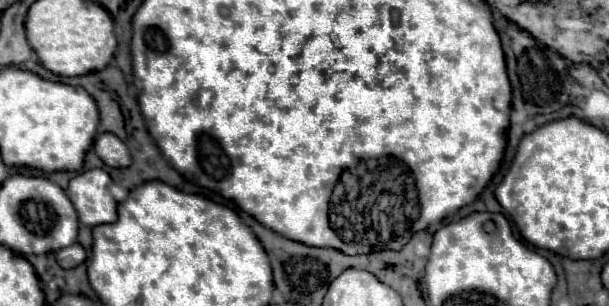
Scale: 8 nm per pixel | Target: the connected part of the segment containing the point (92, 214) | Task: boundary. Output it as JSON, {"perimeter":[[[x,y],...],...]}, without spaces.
{"perimeter":[[[89,169],[69,181],[67,195],[79,213],[79,221],[95,227],[115,221],[117,201],[111,195],[111,177],[105,169]]]}

